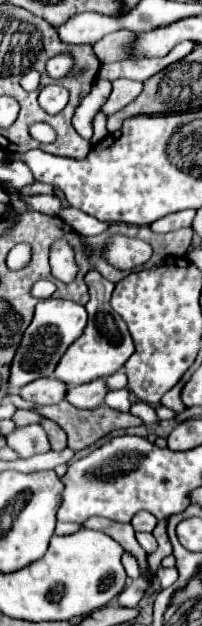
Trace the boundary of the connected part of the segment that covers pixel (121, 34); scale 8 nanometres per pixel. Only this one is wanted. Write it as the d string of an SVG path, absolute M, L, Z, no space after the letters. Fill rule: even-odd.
M116 31L116 33L110 33L110 35L102 37L100 41L96 41L92 45L92 49L98 55L100 63L112 63L112 61L126 59L128 51L124 51L124 45L128 45L128 41L132 41L132 39L134 37L130 31Z

